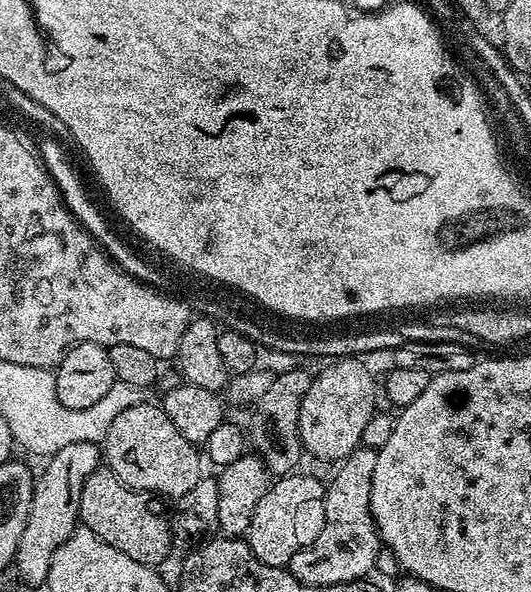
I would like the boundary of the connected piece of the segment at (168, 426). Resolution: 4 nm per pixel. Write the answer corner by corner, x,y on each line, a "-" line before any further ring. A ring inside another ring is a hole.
134,402
115,422
103,441
103,460
121,481
138,492
156,494
158,497
176,498
187,494
203,475
202,457
198,449
175,426
171,418
156,403

